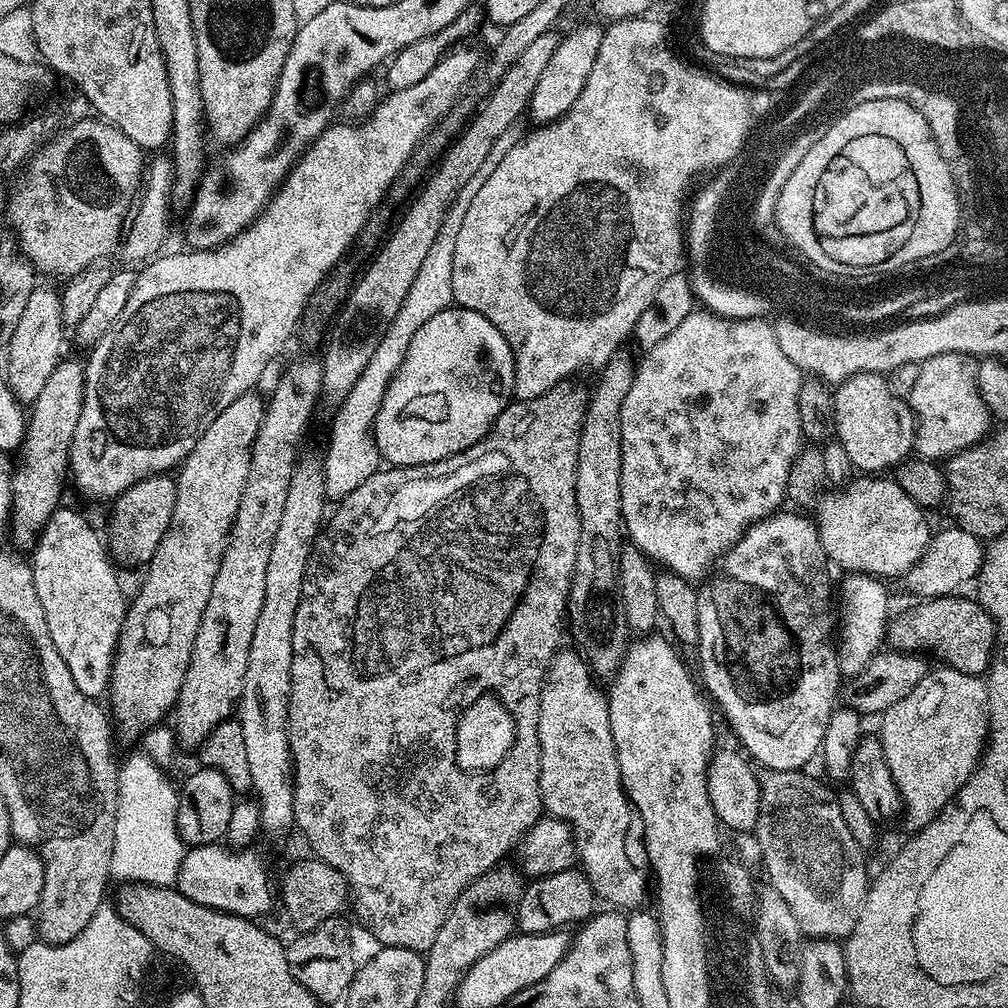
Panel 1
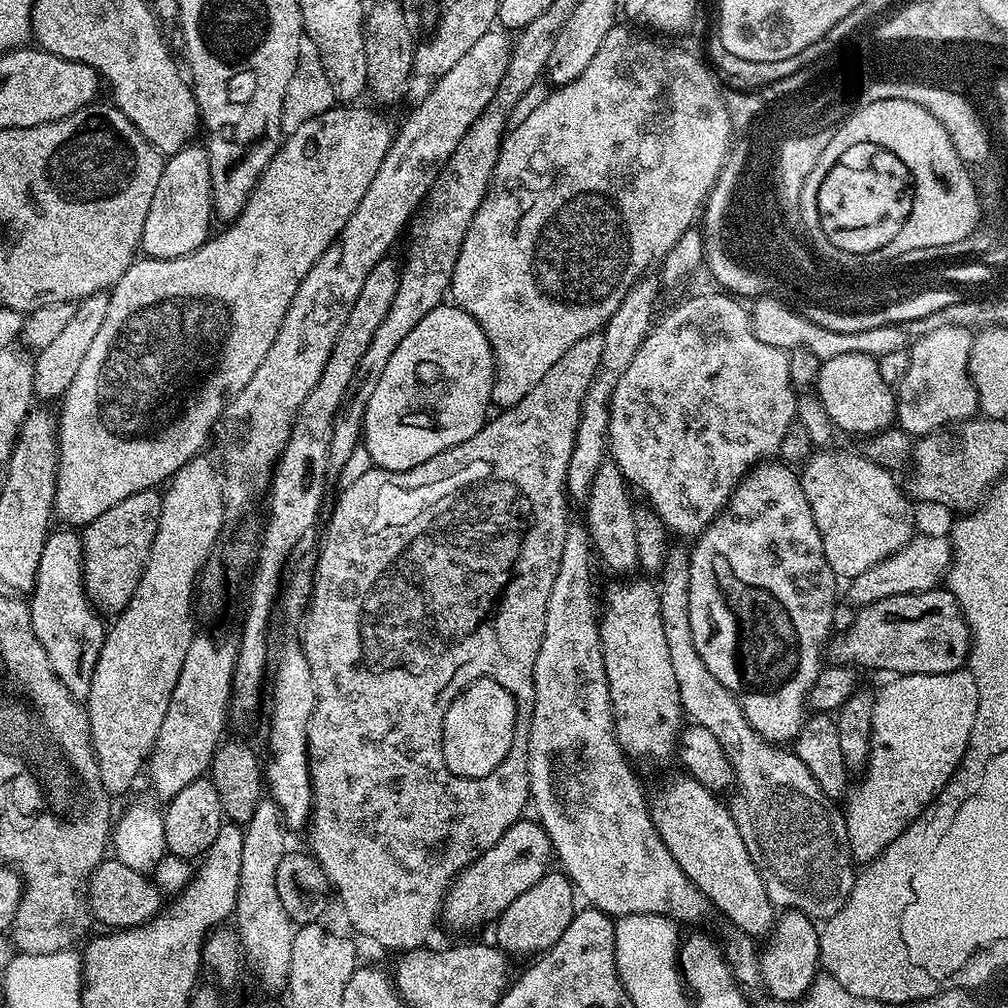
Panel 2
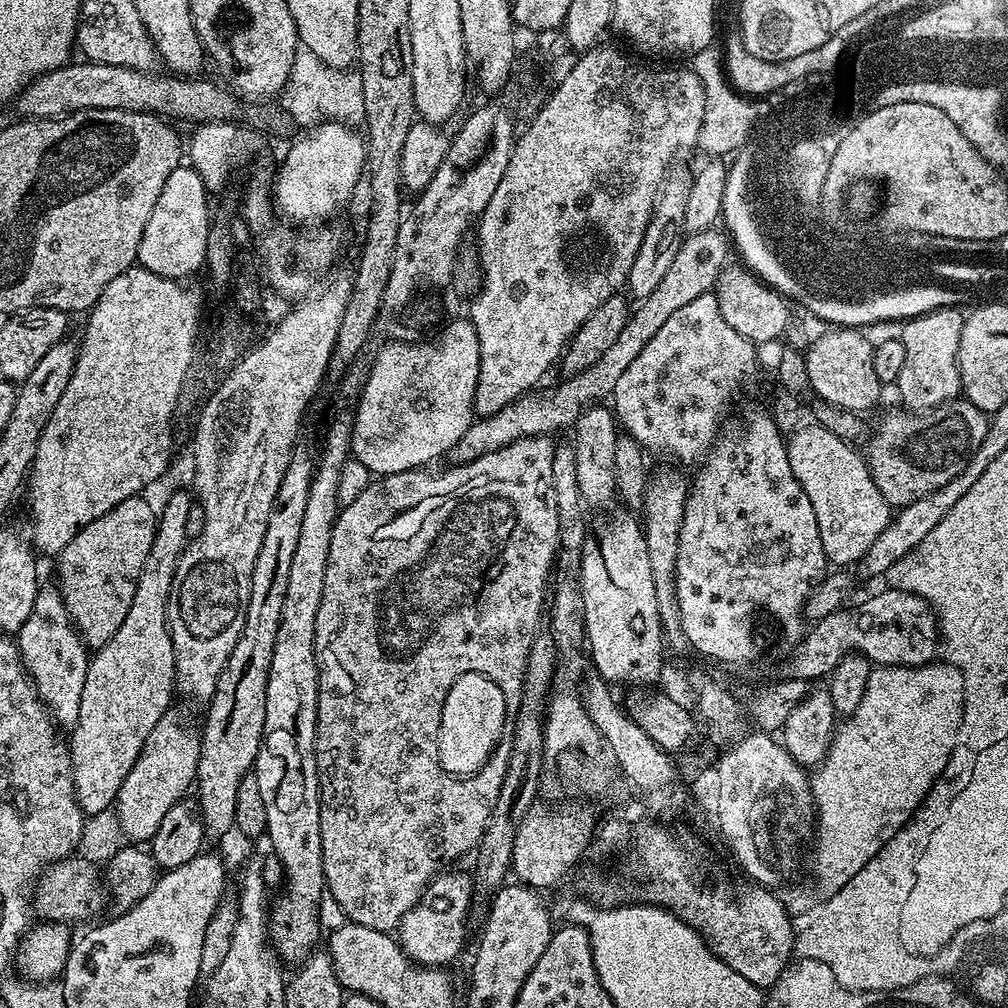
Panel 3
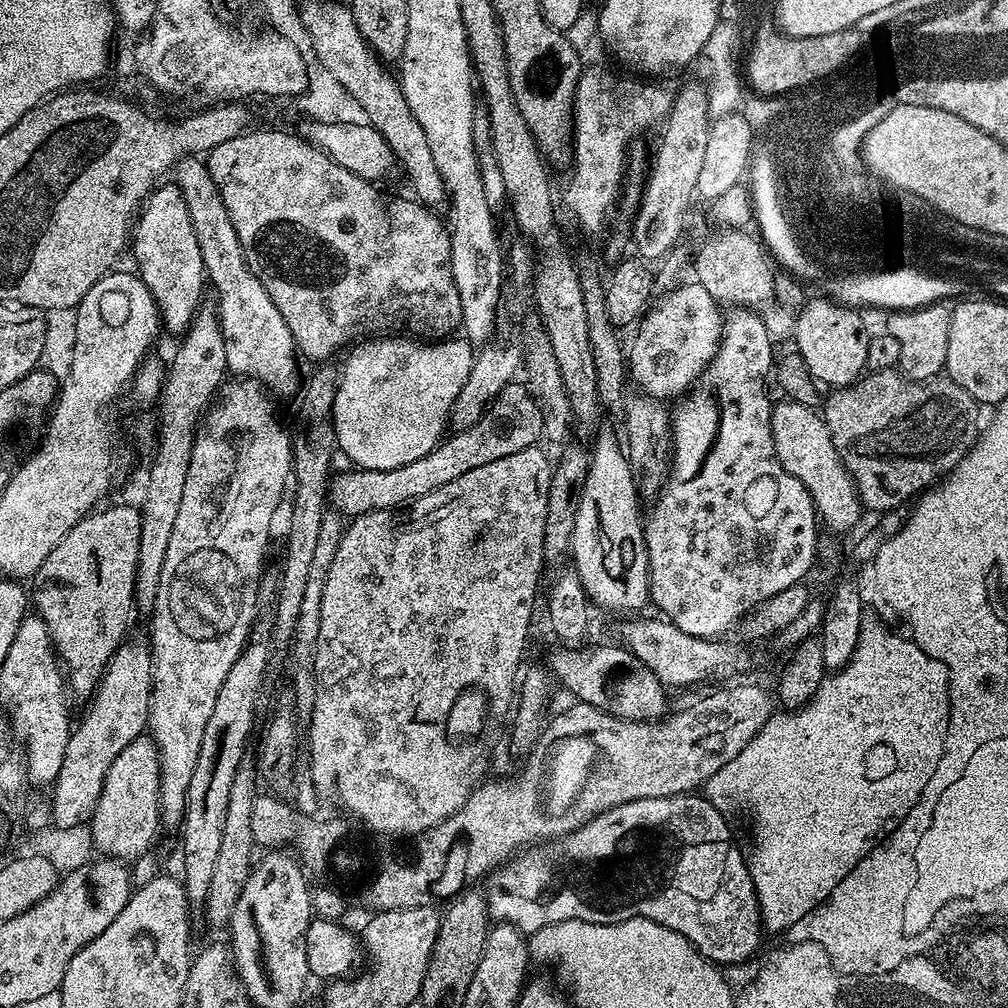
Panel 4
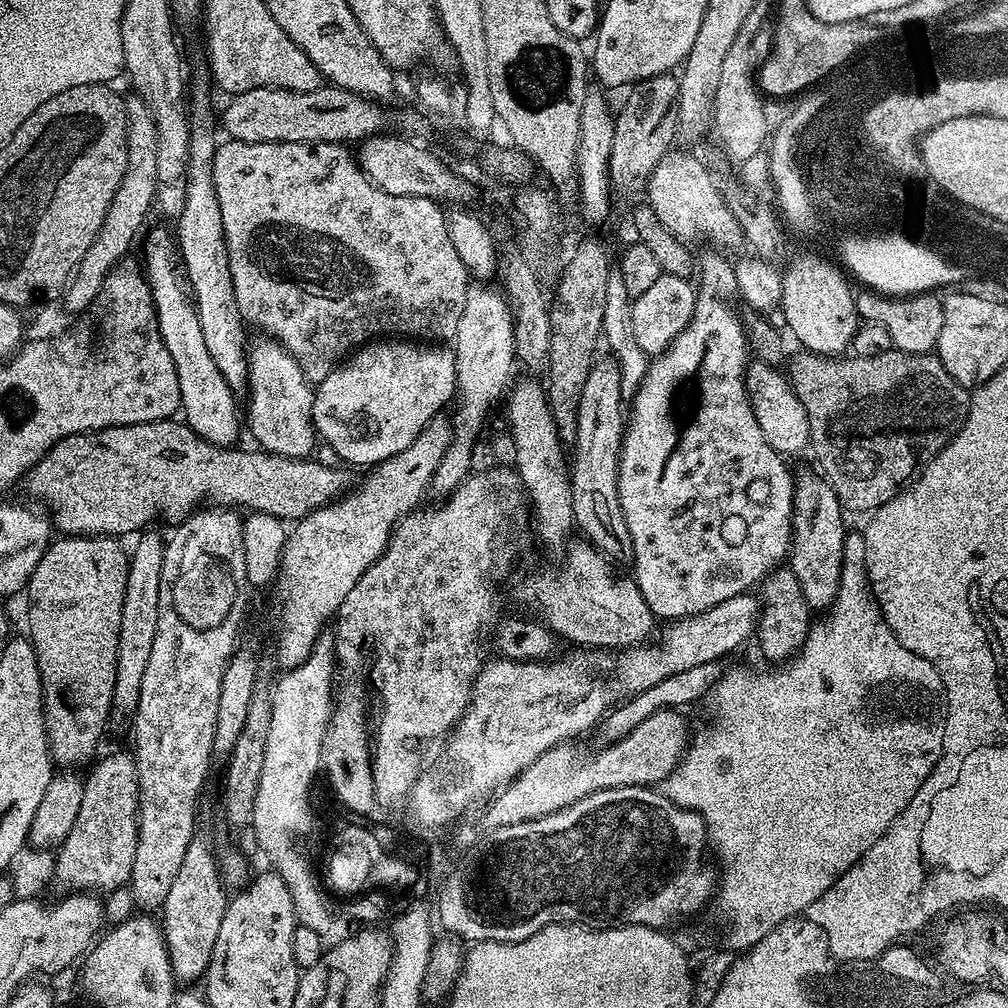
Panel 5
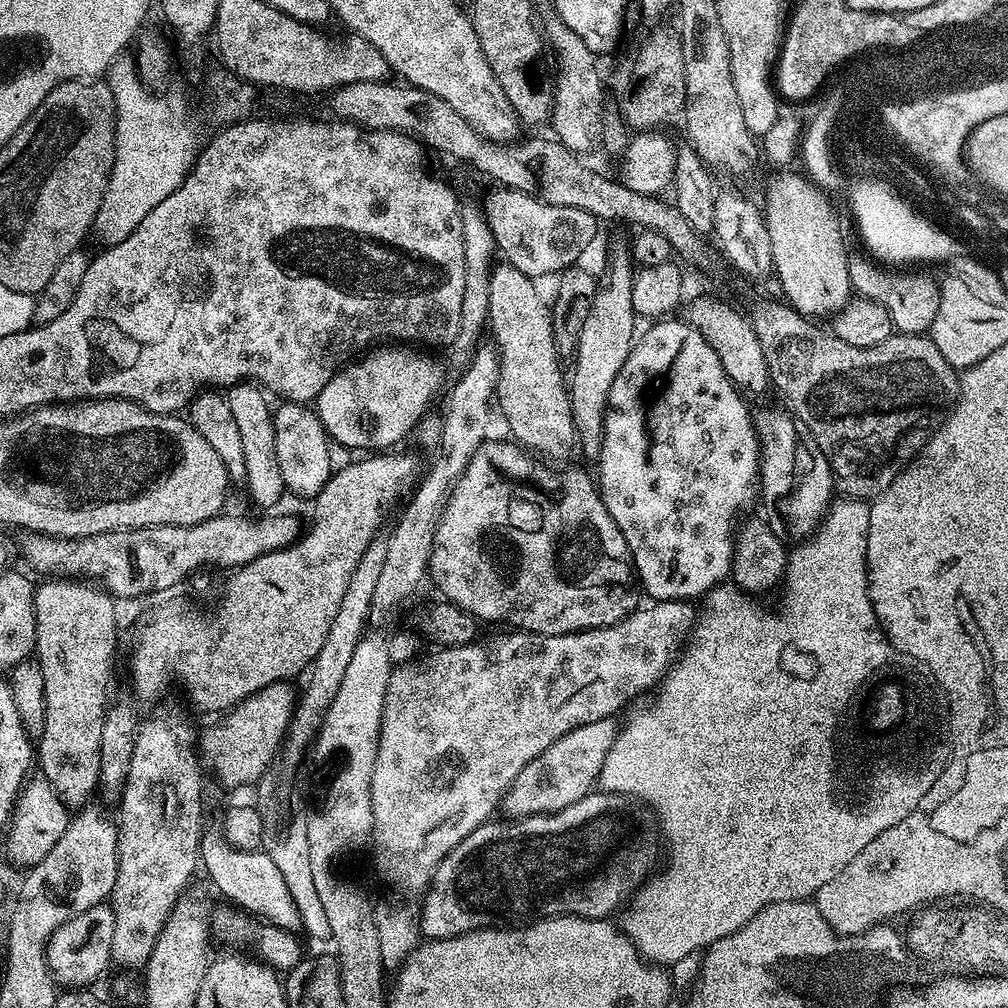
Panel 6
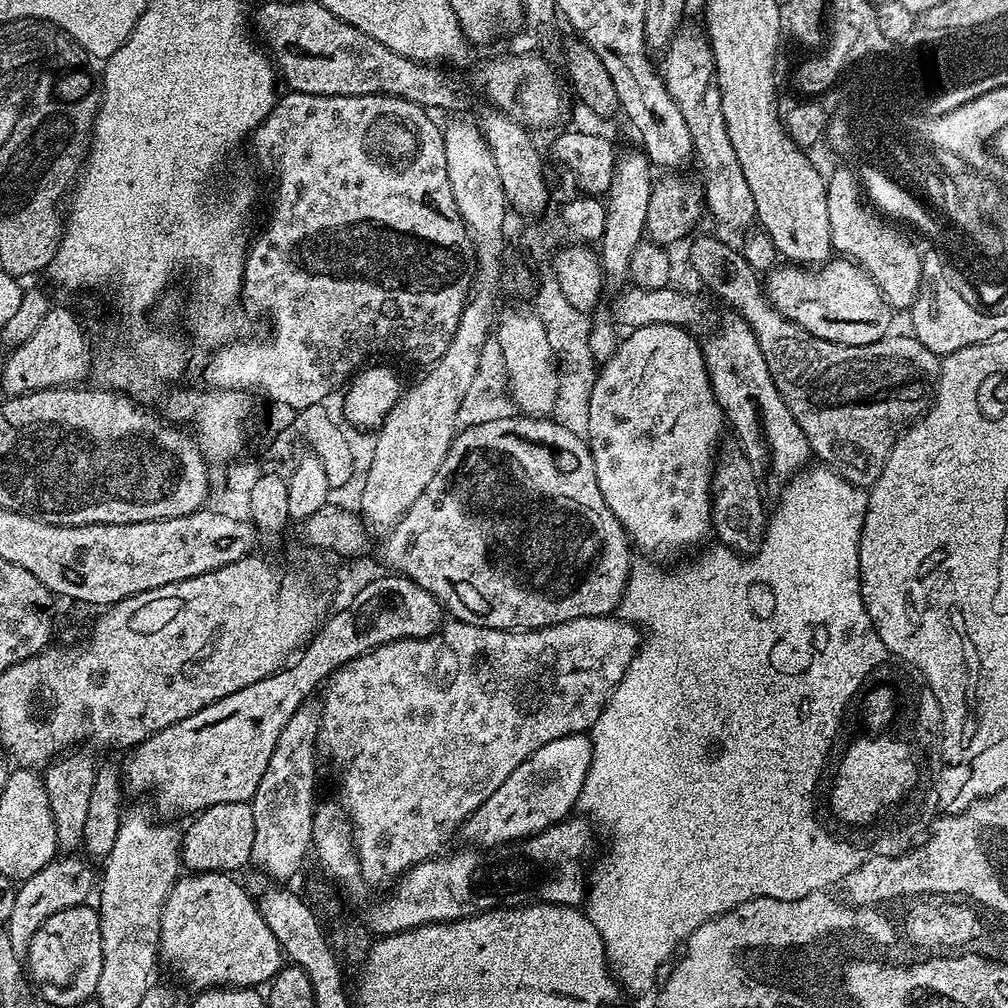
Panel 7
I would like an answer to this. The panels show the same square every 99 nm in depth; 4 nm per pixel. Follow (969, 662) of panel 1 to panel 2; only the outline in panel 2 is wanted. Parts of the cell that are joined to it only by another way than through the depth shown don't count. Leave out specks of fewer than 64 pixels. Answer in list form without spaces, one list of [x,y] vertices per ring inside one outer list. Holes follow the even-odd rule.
[[[941,586],[931,588],[928,592],[919,592],[918,594],[898,594],[894,598],[882,598],[878,602],[874,602],[865,607],[861,607],[857,611],[858,616],[855,618],[850,630],[838,637],[837,635],[828,646],[829,659],[835,665],[851,665],[864,670],[864,668],[873,668],[876,672],[892,672],[896,676],[933,676],[934,674],[950,674],[951,672],[961,671],[967,665],[968,654],[972,650],[972,632],[968,629],[966,618],[962,614],[962,610],[958,606],[958,602],[954,598],[954,594],[949,592],[947,587]]]

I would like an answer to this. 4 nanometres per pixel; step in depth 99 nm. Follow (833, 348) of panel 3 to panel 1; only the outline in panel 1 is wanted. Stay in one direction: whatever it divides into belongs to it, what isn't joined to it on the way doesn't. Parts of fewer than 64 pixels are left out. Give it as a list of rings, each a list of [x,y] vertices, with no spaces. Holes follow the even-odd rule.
[[[878,372],[854,374],[835,389],[835,439],[845,447],[853,469],[860,474],[884,474],[913,455],[916,443],[916,417],[905,397],[890,390],[887,379]]]

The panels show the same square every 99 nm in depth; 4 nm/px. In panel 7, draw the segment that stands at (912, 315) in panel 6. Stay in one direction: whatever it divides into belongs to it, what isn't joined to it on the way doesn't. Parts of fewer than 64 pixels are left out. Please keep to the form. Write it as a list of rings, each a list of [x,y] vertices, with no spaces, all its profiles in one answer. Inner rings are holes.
[[[852,170],[845,171],[829,175],[826,180],[826,211],[830,214],[833,253],[858,265],[875,282],[884,296],[884,301],[893,310],[911,309],[920,293],[924,269],[919,256],[910,246],[910,237],[888,216],[881,214],[869,203],[856,173]]]

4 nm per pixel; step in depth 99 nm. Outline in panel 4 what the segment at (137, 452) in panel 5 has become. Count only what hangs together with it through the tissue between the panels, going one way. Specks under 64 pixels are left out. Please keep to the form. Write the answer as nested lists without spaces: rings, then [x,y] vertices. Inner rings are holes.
[[[513,382],[492,399],[474,426],[464,428],[461,432],[452,432],[447,438],[441,439],[436,448],[430,450],[430,454],[418,458],[418,462],[410,462],[394,470],[356,468],[335,473],[327,486],[331,507],[348,518],[365,516],[380,508],[399,509],[419,496],[454,482],[454,478],[462,478],[462,474],[470,474],[470,470],[478,470],[478,466],[486,466],[486,462],[498,462],[498,458],[506,458],[533,447],[541,439],[540,426],[540,407],[529,394],[528,385]]]

